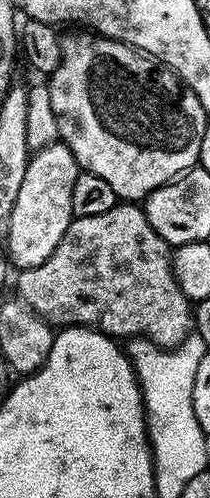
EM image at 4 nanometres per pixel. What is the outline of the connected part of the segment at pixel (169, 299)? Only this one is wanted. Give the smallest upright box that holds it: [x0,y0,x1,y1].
[17,201,194,347]

